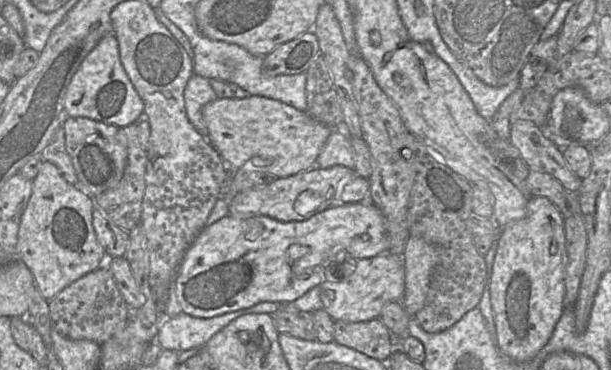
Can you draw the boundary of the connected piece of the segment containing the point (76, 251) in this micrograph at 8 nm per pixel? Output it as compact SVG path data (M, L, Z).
M40 161L37 168L37 175L31 181L32 191L31 196L27 202L25 210L21 216L19 230L18 230L18 240L16 246L17 260L22 262L31 272L35 286L40 292L41 296L46 300L50 301L53 299L60 291L69 286L74 281L78 280L82 276L95 271L102 266L104 266L104 261L107 259L106 252L103 247L98 243L93 226L92 226L92 212L94 207L99 208L94 203L93 197L84 194L74 185L68 184L60 175L58 169L49 162Z

